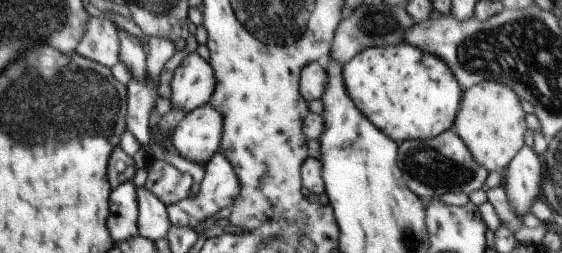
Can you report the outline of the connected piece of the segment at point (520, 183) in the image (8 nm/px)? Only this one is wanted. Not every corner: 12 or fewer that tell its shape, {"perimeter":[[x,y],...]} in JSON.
{"perimeter":[[524,145],[502,185],[518,218],[543,193],[542,158]]}

